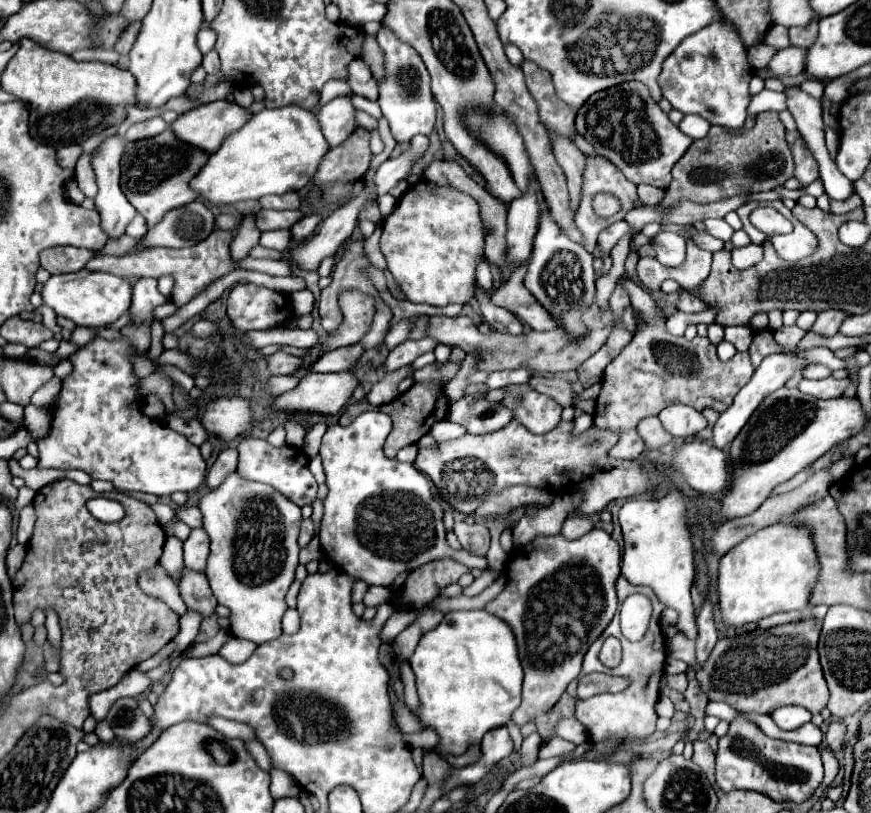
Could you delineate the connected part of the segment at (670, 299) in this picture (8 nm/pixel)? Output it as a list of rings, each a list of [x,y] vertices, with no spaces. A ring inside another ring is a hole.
[[[671,293],[671,295],[665,295],[665,297],[663,297],[665,305],[661,305],[659,309],[661,309],[661,313],[663,313],[665,319],[667,319],[671,313],[677,313],[677,301],[679,301],[679,297],[681,297],[681,293]]]

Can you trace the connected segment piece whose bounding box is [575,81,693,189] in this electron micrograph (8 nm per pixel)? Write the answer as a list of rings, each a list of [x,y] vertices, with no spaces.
[[[625,81],[591,95],[577,111],[575,125],[579,135],[591,143],[599,155],[619,167],[631,183],[647,183],[659,189],[667,189],[671,183],[671,167],[693,143],[693,139],[681,133],[651,99],[649,89],[637,81]]]

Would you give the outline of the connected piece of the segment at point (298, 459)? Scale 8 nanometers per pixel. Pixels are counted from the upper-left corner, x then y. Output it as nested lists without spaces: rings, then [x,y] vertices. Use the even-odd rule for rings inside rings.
[[[247,437],[239,443],[237,473],[241,473],[241,477],[245,477],[247,481],[259,481],[259,483],[265,483],[265,485],[277,489],[283,497],[291,499],[299,507],[303,507],[307,503],[311,505],[311,501],[317,495],[317,481],[315,481],[313,473],[309,471],[309,457],[299,447],[289,447],[289,445],[273,447],[271,443],[263,441],[263,439]]]

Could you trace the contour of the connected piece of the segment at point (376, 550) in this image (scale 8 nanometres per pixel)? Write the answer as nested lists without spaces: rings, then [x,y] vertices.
[[[367,411],[361,413],[351,425],[341,427],[329,425],[327,433],[321,441],[321,459],[323,469],[327,475],[329,493],[323,499],[325,513],[321,519],[321,547],[325,555],[337,565],[337,569],[361,577],[369,585],[383,585],[389,587],[393,579],[419,565],[435,561],[439,557],[453,557],[461,561],[469,569],[487,569],[487,559],[479,555],[471,555],[467,551],[453,551],[445,541],[445,527],[443,527],[443,509],[431,491],[429,479],[415,469],[413,463],[401,463],[397,459],[387,459],[383,455],[383,441],[392,429],[389,415],[381,411]]]

